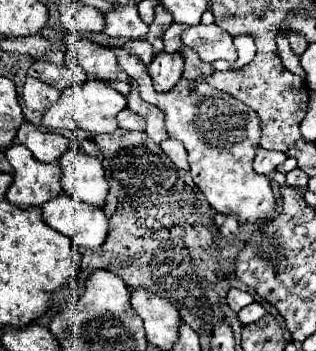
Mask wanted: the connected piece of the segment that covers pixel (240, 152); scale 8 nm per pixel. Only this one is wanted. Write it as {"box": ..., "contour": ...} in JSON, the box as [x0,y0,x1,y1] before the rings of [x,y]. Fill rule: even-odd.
{"box":[113,48,275,222],"contour":[[[113,48],[113,52],[119,56],[119,66],[131,76],[131,80],[137,82],[139,96],[165,114],[165,128],[169,136],[183,142],[187,148],[191,176],[205,194],[207,202],[221,214],[237,214],[241,222],[271,218],[275,214],[275,198],[269,178],[253,170],[253,156],[261,138],[261,126],[255,112],[231,94],[205,82],[181,78],[171,92],[155,92],[149,74],[139,60],[129,56],[129,52],[123,52],[123,48]]]}

